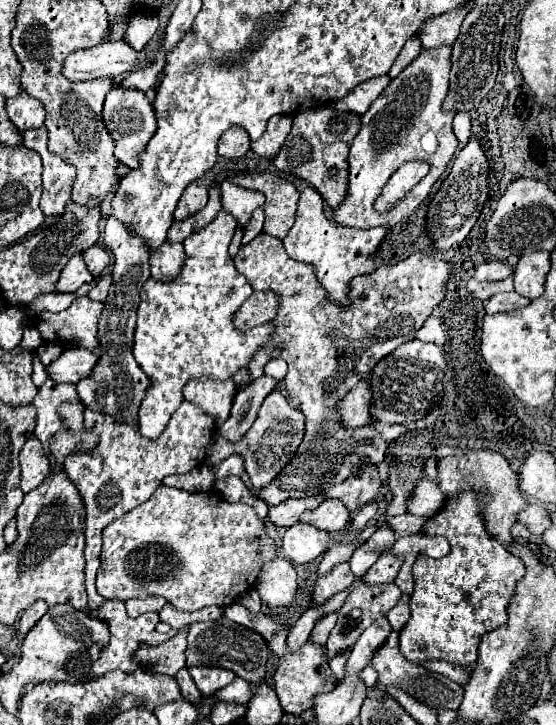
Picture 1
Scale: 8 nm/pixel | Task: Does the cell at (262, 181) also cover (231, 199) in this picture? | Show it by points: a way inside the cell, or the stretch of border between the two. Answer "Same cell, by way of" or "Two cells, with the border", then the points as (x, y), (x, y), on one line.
Two cells, with the border (223, 178), (228, 179), (237, 186), (243, 186), (244, 188), (263, 193), (265, 195), (263, 209)

